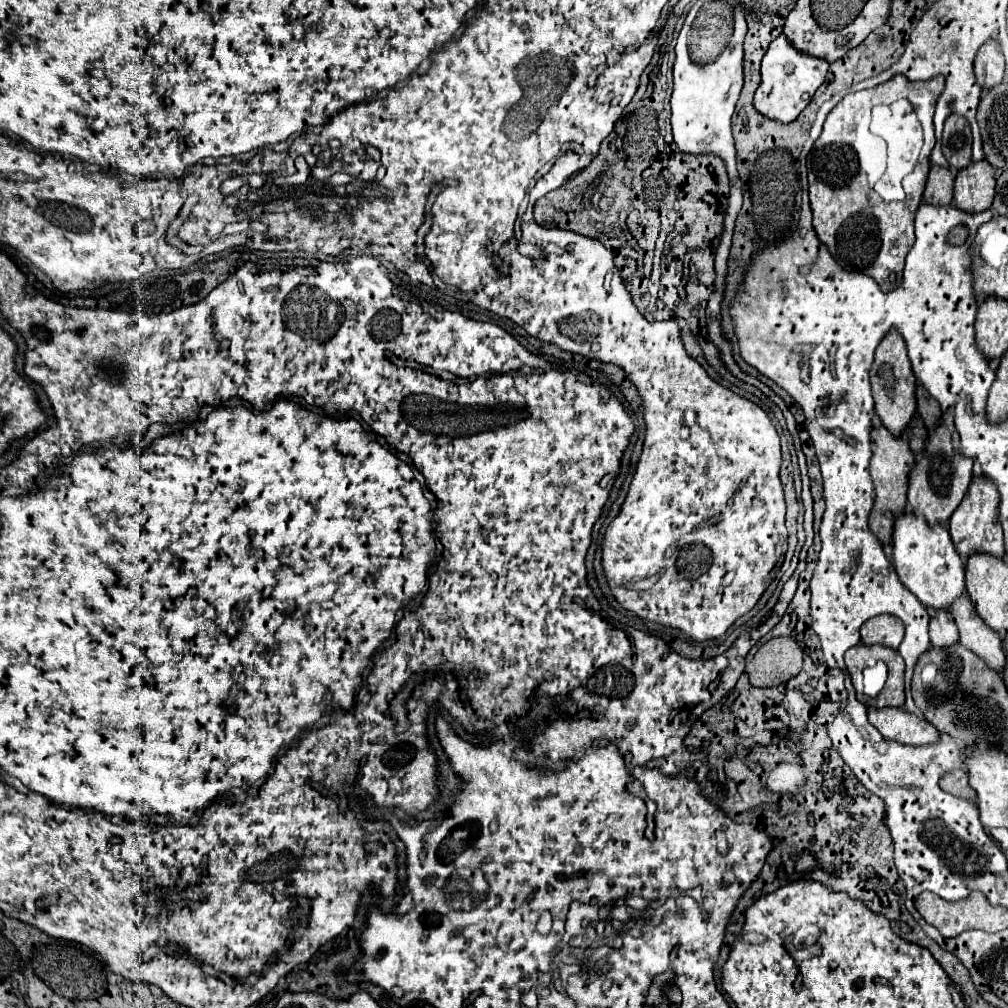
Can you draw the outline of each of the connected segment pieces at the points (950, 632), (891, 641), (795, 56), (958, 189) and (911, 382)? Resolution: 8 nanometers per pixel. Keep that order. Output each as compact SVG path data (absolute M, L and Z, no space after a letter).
M950 611L934 613L930 619L930 643L932 647L950 647L958 643L958 629Z
M878 615L862 625L862 643L886 645L898 649L904 639L904 625L894 615Z
M776 37L762 59L762 83L754 95L754 107L768 119L782 123L794 121L810 103L814 91L824 83L828 67L828 61L800 53L794 49L794 45L790 45L786 37Z
M972 161L958 171L954 183L954 203L966 213L980 213L992 205L996 169L988 161Z
M896 329L888 331L886 337L880 341L878 349L876 349L876 357L874 357L874 365L870 371L870 381L872 381L872 397L876 403L876 413L882 419L884 427L888 425L888 429L894 435L902 435L902 431L906 429L906 425L910 423L910 419L916 413L916 377L912 373L912 365L906 353L906 345L904 339L900 337L900 333Z

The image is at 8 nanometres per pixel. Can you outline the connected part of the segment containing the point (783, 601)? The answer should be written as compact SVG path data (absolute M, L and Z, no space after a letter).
M790 577L790 579L786 581L786 585L784 585L780 597L778 597L778 603L774 605L772 611L784 611L784 613L786 613L792 597L794 597L794 593L796 593L796 587L798 587L798 577Z

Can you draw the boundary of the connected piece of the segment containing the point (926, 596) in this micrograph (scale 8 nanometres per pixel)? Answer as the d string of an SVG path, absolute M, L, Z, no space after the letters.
M904 511L896 519L892 531L892 561L902 585L930 609L948 609L952 601L966 591L964 561L952 545L948 527L940 523L930 527L924 515Z

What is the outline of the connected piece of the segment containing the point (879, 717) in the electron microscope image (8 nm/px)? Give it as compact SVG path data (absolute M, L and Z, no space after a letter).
M868 707L868 721L886 737L904 745L926 745L938 741L940 733L926 719L904 711L902 707Z

